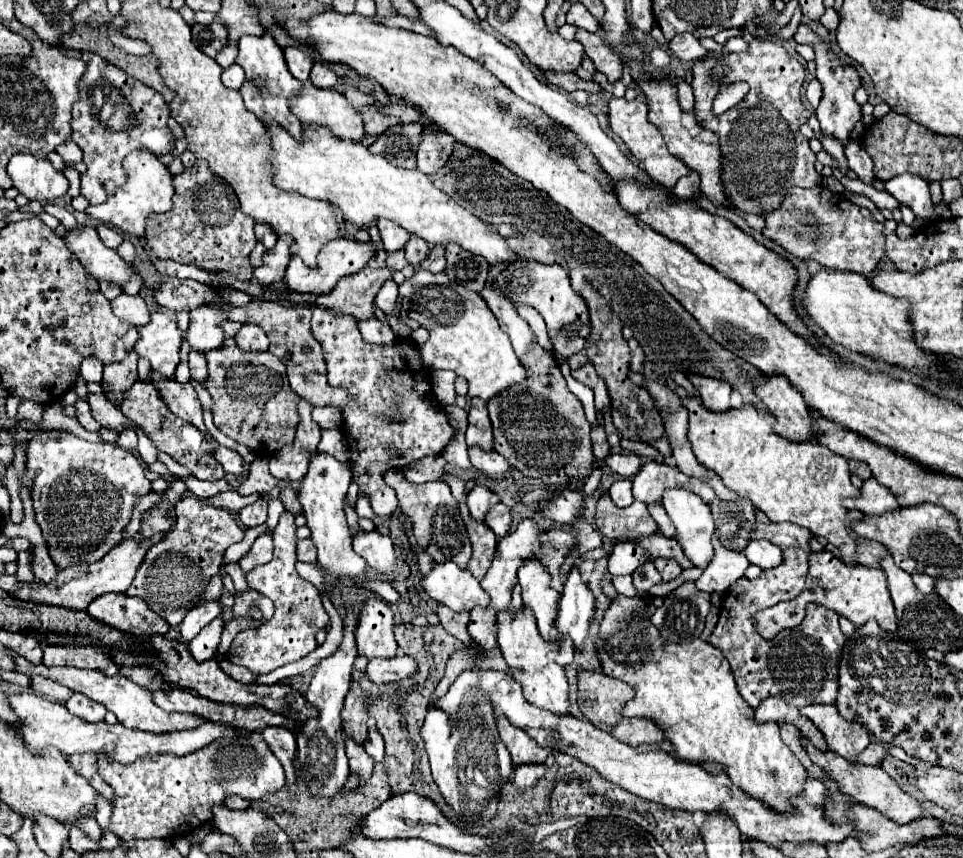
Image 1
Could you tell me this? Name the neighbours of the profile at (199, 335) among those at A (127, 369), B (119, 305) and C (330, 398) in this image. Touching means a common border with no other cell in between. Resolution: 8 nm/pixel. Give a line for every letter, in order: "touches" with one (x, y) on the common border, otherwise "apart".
A: apart
B: apart
C: touches (222, 312)

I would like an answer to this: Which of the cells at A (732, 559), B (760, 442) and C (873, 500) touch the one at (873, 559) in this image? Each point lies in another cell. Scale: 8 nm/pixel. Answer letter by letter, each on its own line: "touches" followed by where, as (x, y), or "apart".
A: apart
B: touches (856, 551)
C: apart

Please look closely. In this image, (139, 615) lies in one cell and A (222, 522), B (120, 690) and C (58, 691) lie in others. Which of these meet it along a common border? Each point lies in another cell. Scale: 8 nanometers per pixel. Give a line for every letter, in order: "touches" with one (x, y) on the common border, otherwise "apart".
A: touches (149, 608)
B: apart
C: apart

